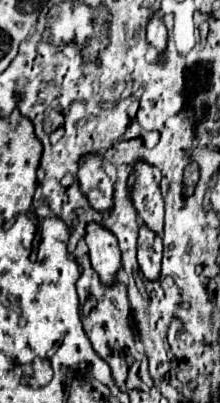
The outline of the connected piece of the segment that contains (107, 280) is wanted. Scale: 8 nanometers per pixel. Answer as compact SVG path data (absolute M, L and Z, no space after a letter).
M89 224L87 226L87 236L85 242L89 246L89 258L93 268L97 270L101 282L105 286L115 286L119 282L117 274L123 268L121 266L121 250L117 244L117 238L105 230L99 224Z

